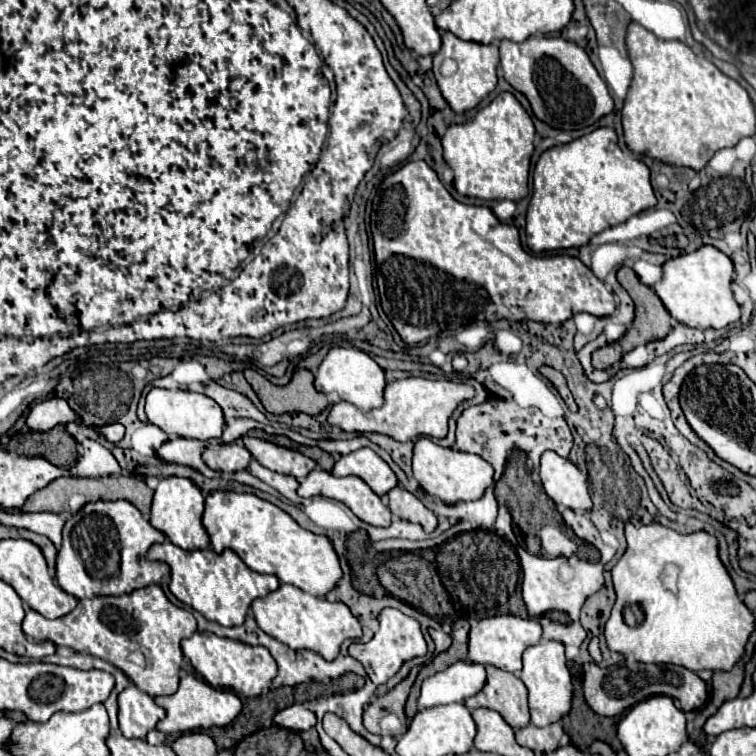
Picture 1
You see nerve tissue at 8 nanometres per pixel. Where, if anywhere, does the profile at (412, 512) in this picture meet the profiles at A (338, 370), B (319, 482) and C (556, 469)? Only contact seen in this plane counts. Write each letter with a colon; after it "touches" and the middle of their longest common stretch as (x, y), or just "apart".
A: apart
B: touches (388, 507)
C: apart

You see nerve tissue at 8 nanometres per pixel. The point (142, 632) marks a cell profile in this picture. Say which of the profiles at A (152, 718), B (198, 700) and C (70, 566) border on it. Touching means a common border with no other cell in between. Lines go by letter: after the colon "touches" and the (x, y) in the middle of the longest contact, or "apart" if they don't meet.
A: touches (142, 690)
B: touches (171, 693)
C: touches (118, 595)

